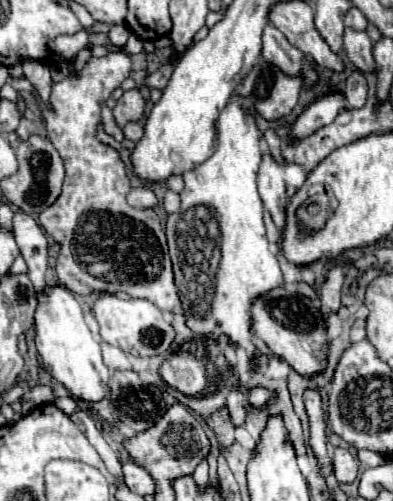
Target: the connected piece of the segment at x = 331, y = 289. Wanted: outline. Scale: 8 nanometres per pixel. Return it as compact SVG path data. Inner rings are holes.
M336 266L328 272L326 284L320 288L320 302L322 302L322 314L326 312L336 312L340 308L340 288L344 282L344 272L346 268Z

